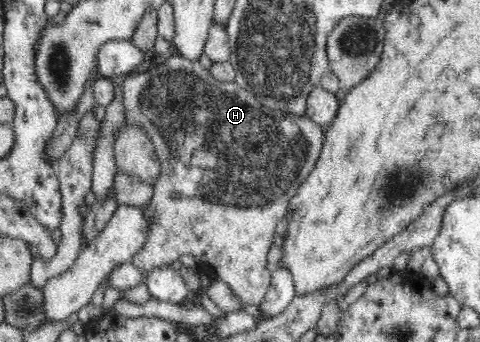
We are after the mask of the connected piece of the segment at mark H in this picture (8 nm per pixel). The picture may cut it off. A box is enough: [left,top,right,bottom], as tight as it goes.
[122,54,324,305]

